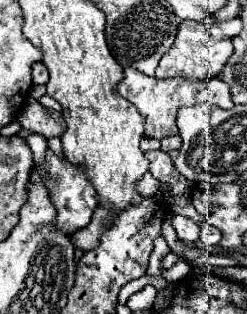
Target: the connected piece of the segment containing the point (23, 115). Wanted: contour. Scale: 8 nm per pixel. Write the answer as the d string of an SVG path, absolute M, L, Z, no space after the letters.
M27 99L27 103L21 107L21 113L17 113L17 121L21 123L23 129L39 133L47 139L59 137L65 131L63 115L43 107L37 99Z

